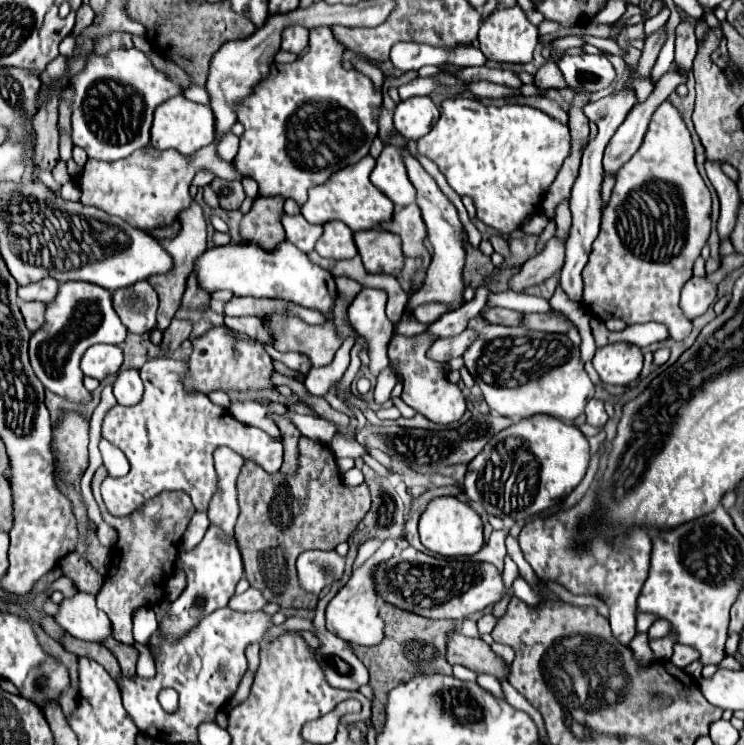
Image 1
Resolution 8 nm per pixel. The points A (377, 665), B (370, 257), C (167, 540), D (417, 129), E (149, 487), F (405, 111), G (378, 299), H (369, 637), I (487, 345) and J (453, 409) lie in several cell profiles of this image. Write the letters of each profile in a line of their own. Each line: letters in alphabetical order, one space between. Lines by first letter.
A
B
C
D F
E
G
H
I
J

